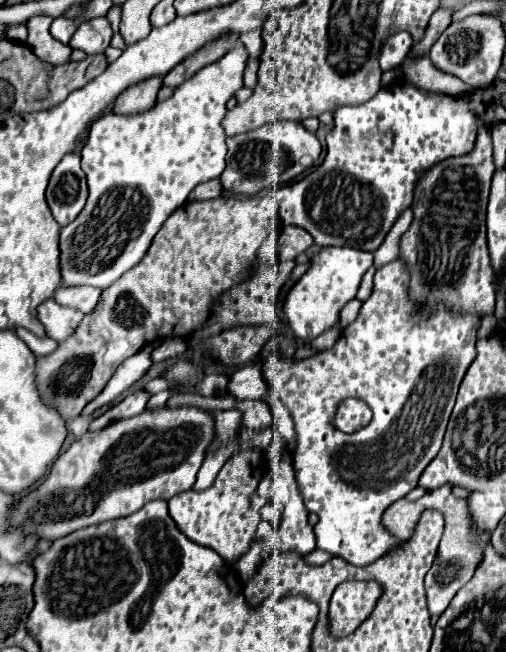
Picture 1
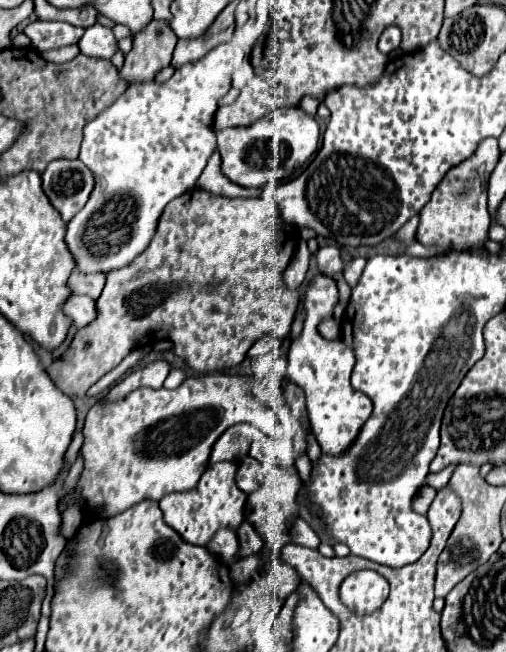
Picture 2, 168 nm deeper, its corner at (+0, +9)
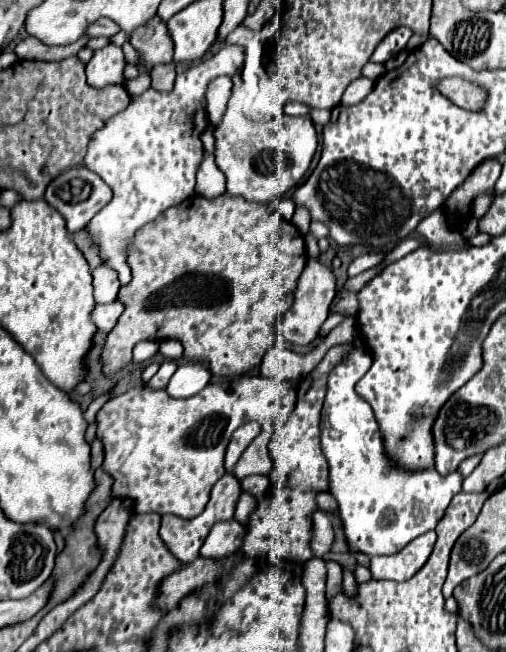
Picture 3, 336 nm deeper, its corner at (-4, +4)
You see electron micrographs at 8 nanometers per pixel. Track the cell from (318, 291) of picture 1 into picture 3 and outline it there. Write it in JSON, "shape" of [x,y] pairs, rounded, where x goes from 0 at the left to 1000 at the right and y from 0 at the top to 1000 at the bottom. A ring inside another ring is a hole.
{"shape":[[[696,529],[696,540],[684,546],[684,552],[668,558],[648,577],[648,601],[636,626],[636,693],[652,712],[652,758],[664,764],[672,779],[688,844],[715,847],[723,853],[767,853],[791,847],[822,822],[862,810],[889,767],[913,752],[917,733],[905,721],[885,730],[870,730],[858,718],[802,721],[763,699],[759,675],[739,632],[727,617],[700,601],[704,586],[727,571],[727,561],[735,561],[731,543]]]}

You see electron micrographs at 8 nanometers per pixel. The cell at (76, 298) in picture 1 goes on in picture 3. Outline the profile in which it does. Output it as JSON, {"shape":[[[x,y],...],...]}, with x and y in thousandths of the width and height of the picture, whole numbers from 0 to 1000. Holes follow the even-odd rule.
{"shape":[[[190,411],[182,414],[186,423],[186,457],[194,466],[217,466],[229,460],[233,445],[237,445],[237,433],[233,433],[233,420],[217,411]]]}

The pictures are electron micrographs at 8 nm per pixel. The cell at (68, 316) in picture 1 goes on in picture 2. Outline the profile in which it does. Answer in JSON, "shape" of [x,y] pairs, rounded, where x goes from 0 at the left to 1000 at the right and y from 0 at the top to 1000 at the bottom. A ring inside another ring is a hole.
{"shape":[[[138,452],[126,462],[123,477],[130,480],[130,486],[142,489],[146,502],[166,502],[166,498],[174,498],[190,486],[186,459],[166,456],[166,452]]]}

